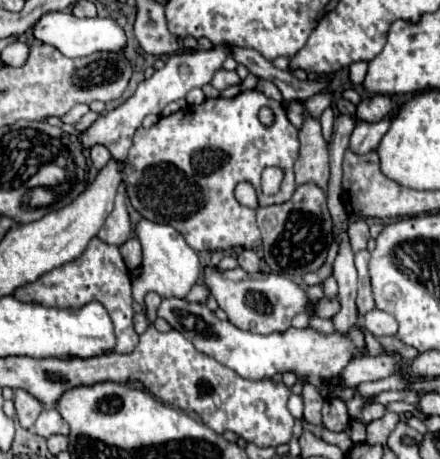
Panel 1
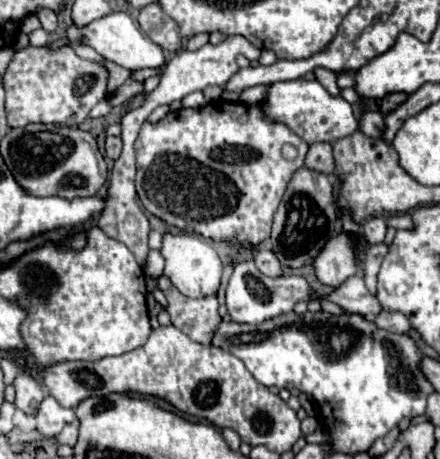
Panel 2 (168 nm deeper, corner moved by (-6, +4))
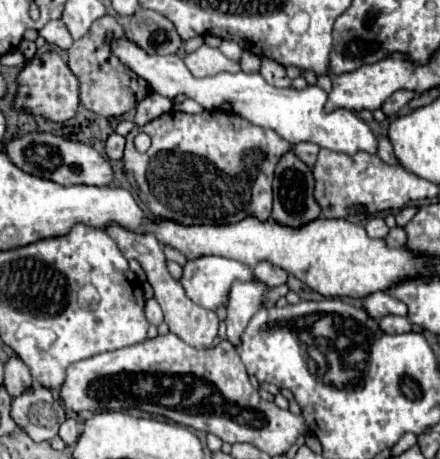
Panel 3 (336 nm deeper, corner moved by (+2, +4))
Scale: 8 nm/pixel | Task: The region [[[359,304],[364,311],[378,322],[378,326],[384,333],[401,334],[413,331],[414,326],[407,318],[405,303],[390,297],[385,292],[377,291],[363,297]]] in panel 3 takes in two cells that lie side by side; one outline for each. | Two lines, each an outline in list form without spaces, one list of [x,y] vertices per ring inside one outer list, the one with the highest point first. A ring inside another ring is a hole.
[[[377,291],[377,293],[370,293],[370,295],[361,299],[359,304],[364,308],[369,317],[376,322],[388,315],[407,316],[405,303],[398,301],[395,297],[390,297],[385,292]]]
[[[392,316],[382,317],[378,322],[378,326],[384,333],[401,334],[413,331],[414,326],[411,324],[407,316]]]

